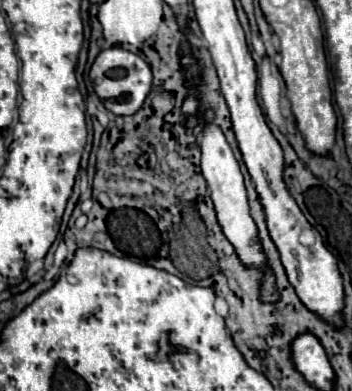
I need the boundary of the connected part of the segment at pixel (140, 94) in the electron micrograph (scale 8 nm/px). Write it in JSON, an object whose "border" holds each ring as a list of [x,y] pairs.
{"border":[[[107,48],[107,50],[99,52],[97,60],[91,66],[89,78],[93,82],[95,94],[103,100],[105,108],[117,116],[135,114],[151,90],[151,68],[149,68],[149,64],[141,56],[137,56],[129,50],[123,50],[123,48]]]}

